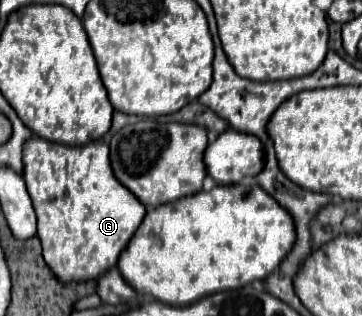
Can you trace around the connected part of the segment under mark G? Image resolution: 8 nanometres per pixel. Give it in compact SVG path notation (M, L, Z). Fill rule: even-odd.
M32 135L24 143L22 151L26 189L30 193L36 217L38 217L38 237L42 241L42 253L50 269L60 281L86 281L96 279L104 269L116 265L122 249L128 245L130 237L142 223L146 209L144 205L112 175L108 145L104 141L92 141L88 145L56 145L42 137Z

